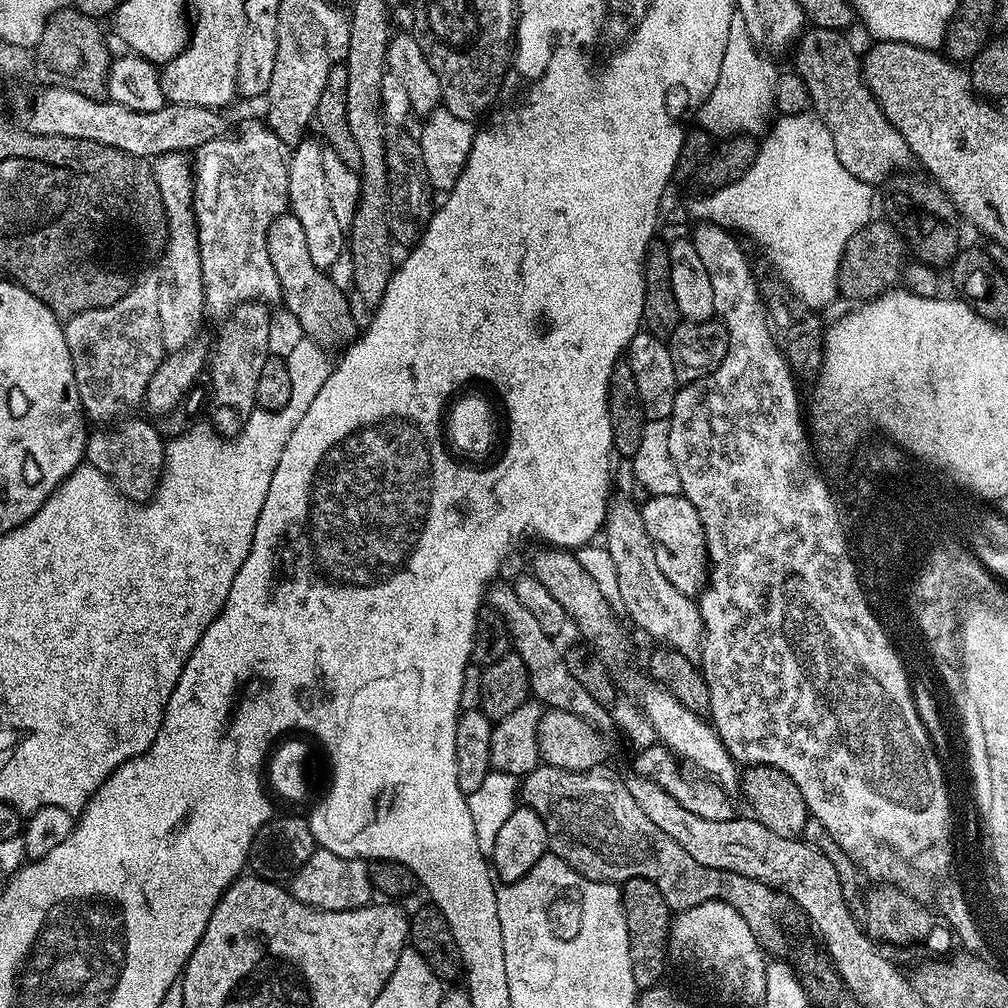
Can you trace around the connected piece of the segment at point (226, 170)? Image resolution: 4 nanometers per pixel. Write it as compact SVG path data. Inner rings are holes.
M267 123L248 124L237 136L225 134L195 149L192 215L196 220L201 278L204 279L204 306L209 317L227 318L240 304L259 302L272 306L281 299L278 276L271 266L267 250L267 234L271 224L288 211L286 148Z

